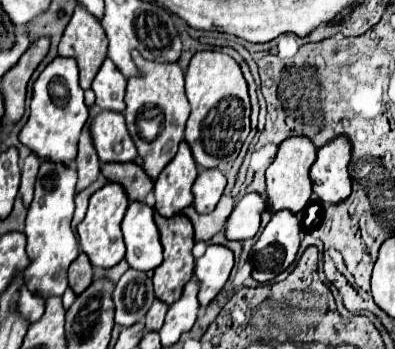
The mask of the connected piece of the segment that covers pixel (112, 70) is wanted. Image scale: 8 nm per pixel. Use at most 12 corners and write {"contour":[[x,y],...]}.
{"contour":[[106,59],[92,81],[96,105],[124,111],[126,77]]}

